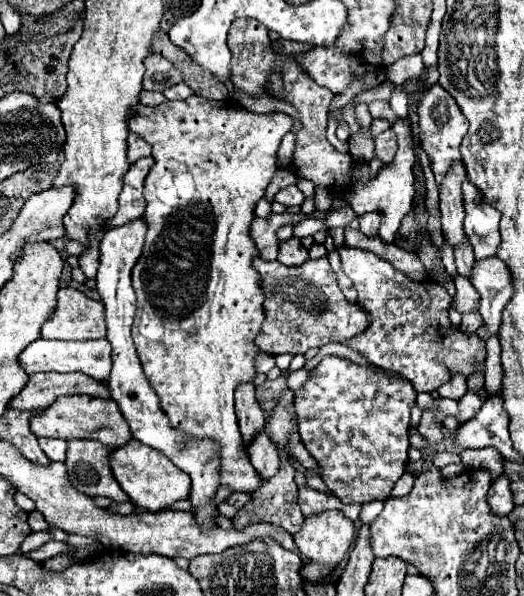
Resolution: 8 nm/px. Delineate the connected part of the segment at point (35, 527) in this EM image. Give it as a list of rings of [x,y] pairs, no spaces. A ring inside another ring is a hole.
[[[32,511],[32,513],[28,515],[28,523],[30,523],[30,529],[32,529],[32,531],[46,531],[46,529],[48,529],[46,519],[44,519],[42,513],[38,513],[38,511]]]

